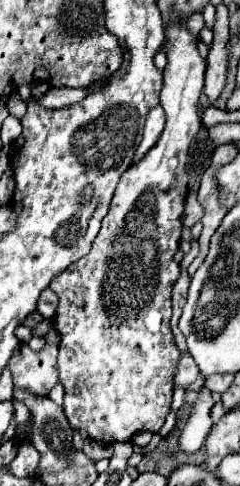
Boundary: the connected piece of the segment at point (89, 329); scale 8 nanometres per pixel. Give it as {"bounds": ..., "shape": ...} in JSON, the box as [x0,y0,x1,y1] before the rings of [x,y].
{"bounds":[51,19,205,443],"shape":[[[181,19],[165,27],[165,85],[161,89],[161,105],[167,113],[167,125],[161,139],[143,159],[123,173],[111,209],[103,219],[101,231],[91,251],[69,265],[51,281],[51,289],[59,295],[55,329],[61,335],[59,345],[59,381],[65,389],[65,415],[73,429],[89,433],[95,441],[117,443],[127,441],[135,433],[157,433],[165,423],[173,397],[173,375],[179,361],[179,349],[169,329],[171,319],[171,287],[179,279],[179,263],[173,255],[181,239],[181,215],[187,197],[187,151],[195,133],[203,127],[199,111],[199,95],[203,89],[205,59],[197,51],[199,37],[187,29]]]}

